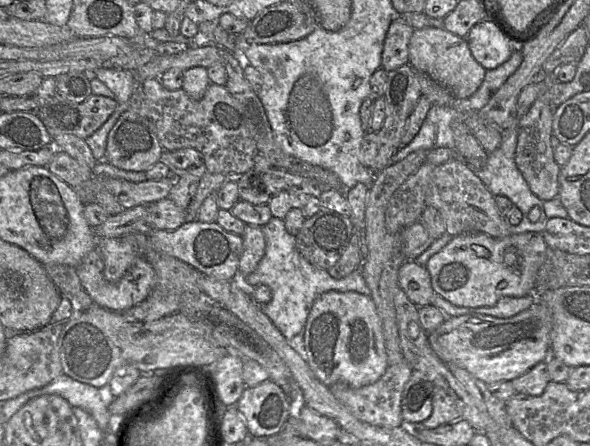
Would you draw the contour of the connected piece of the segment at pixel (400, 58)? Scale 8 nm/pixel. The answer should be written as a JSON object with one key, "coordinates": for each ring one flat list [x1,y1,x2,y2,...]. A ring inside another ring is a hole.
{"coordinates":[[396,16,387,31,381,58,381,67,387,72,409,63,408,45,414,29]]}

